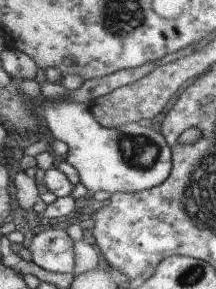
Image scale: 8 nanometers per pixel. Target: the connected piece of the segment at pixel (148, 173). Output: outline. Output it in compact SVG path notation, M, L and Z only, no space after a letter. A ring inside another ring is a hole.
M41 103L51 135L67 145L67 161L79 171L81 185L91 193L141 193L163 185L173 171L173 147L161 131L139 123L103 127L87 103Z

